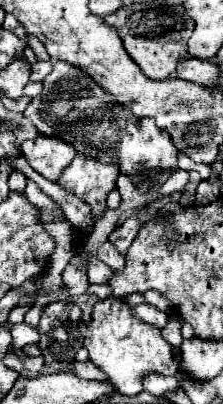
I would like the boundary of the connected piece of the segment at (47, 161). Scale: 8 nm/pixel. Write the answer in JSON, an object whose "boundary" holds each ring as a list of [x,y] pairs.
{"boundary":[[[37,136],[21,144],[21,154],[35,172],[39,172],[43,178],[51,182],[57,182],[57,178],[61,176],[65,166],[69,166],[69,162],[75,158],[77,152],[67,142]]]}

